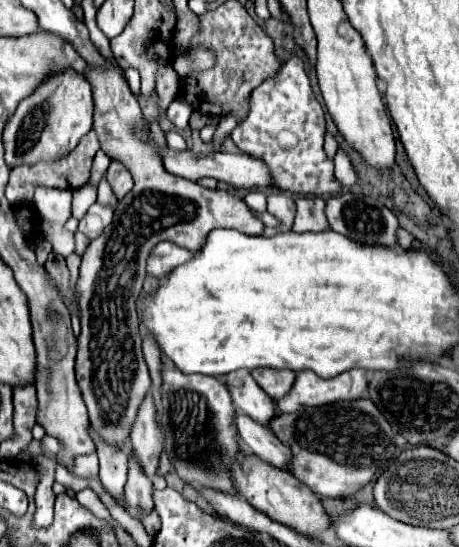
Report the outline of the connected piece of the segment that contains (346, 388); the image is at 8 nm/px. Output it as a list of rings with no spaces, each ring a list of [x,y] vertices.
[[[352,369],[332,379],[320,379],[314,371],[300,371],[292,389],[276,401],[280,413],[296,411],[304,405],[324,405],[334,401],[358,399],[366,389],[366,371]]]

